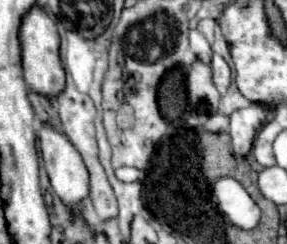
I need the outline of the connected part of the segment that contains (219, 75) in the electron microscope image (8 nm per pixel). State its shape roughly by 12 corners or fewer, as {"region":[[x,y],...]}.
{"region":[[213,54],[213,82],[225,90],[231,82],[227,62]]}

